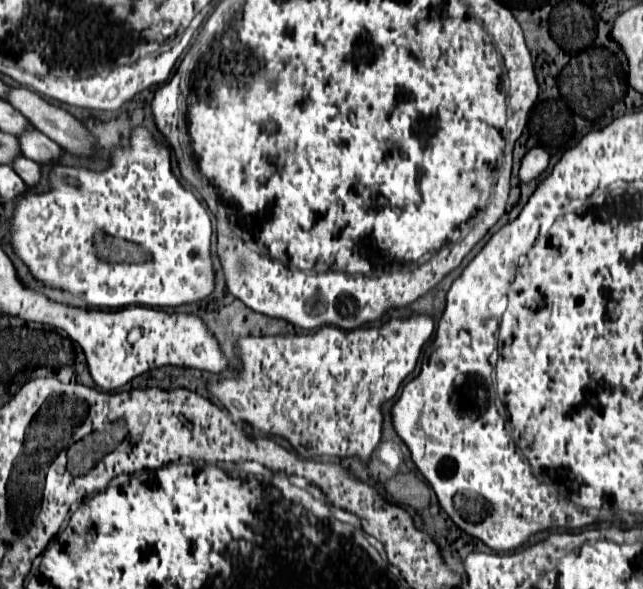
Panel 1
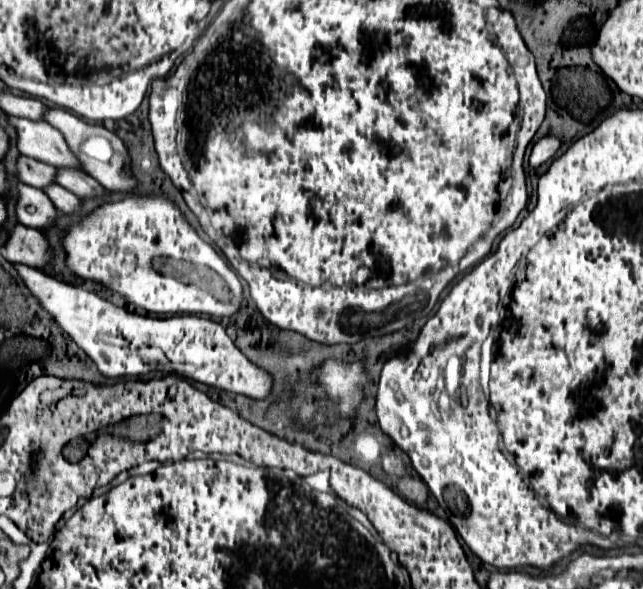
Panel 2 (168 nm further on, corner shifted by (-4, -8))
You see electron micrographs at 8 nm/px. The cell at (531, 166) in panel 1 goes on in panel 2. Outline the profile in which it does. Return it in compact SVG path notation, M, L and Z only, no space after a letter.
M543 136L541 140L537 140L535 142L535 146L533 146L533 150L531 150L531 156L529 156L529 164L531 164L531 168L537 168L539 164L543 164L543 162L547 162L549 158L553 158L553 154L559 150L559 138L555 138L555 136Z

